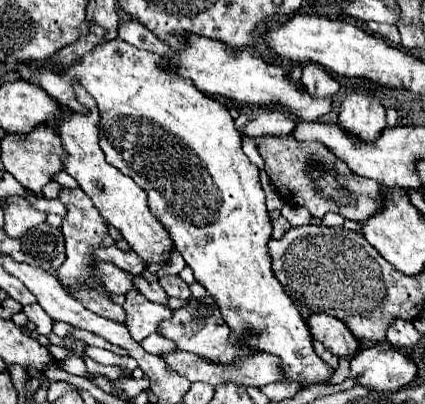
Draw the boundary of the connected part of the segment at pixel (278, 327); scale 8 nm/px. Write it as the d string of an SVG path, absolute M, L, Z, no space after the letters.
M112 39L94 47L90 55L78 59L60 75L50 69L30 71L26 63L20 65L20 73L26 81L36 83L72 111L82 111L70 87L74 77L94 97L100 111L100 147L106 153L106 159L146 191L154 215L158 215L158 221L168 229L170 239L182 253L186 265L192 267L194 279L218 305L222 319L230 327L230 341L252 351L280 357L284 381L298 381L302 387L328 383L334 369L314 353L312 335L304 319L272 273L272 259L268 253L272 223L258 179L260 169L244 155L242 137L236 131L226 105L200 93L188 79L160 69L160 59L162 57L156 53L140 51L122 39Z

